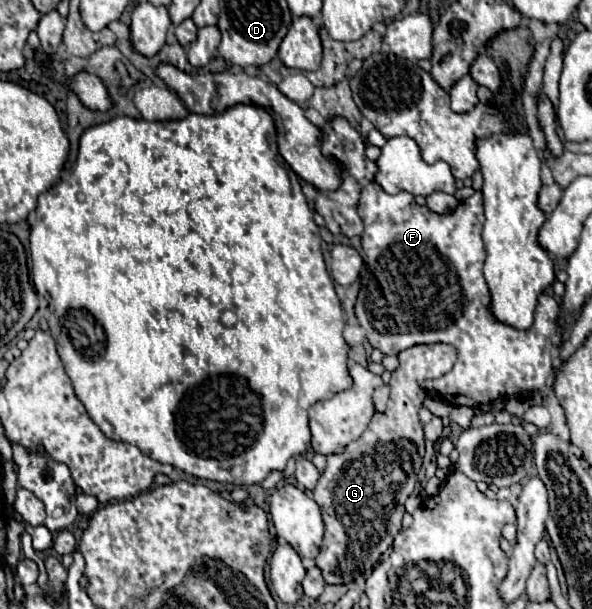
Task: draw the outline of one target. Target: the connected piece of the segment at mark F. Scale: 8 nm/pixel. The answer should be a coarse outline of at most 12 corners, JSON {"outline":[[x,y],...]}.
{"outline":[[361,190],[355,304],[383,354],[457,348],[429,390],[453,406],[539,392],[559,304],[531,328],[491,312],[483,194],[435,214]]}

